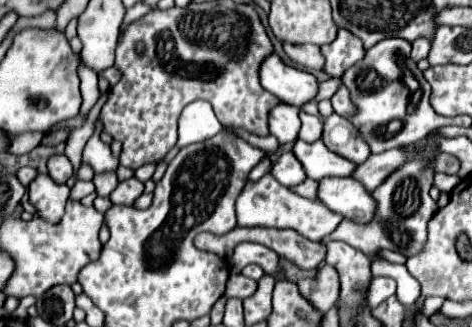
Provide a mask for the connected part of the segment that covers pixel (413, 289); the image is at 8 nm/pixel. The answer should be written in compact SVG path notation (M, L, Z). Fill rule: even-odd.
M377 253L371 255L371 263L373 263L373 273L375 275L387 275L387 277L397 281L399 303L405 305L405 307L411 307L415 303L415 299L419 297L419 283L417 283L415 277L411 277L407 267L397 265L397 263L389 263L385 259L377 259Z

